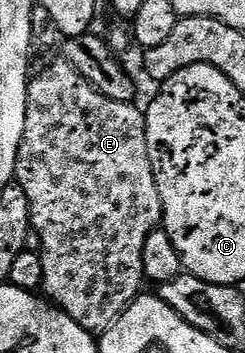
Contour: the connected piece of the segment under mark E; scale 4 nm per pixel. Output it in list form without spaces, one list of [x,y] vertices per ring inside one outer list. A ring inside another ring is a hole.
[[[64,60],[53,62],[45,66],[41,71],[34,73],[29,80],[27,92],[27,120],[23,124],[23,140],[17,149],[17,173],[16,185],[27,192],[27,204],[29,205],[29,224],[42,240],[40,251],[43,260],[43,294],[48,301],[52,302],[58,310],[62,310],[79,328],[94,336],[104,334],[111,324],[129,307],[138,294],[142,293],[147,279],[143,272],[143,244],[147,244],[147,236],[150,232],[162,225],[163,215],[161,212],[161,197],[155,180],[155,172],[151,164],[151,156],[147,148],[147,128],[145,127],[144,113],[136,110],[133,102],[120,102],[103,96],[103,92],[95,89],[71,64]]]

